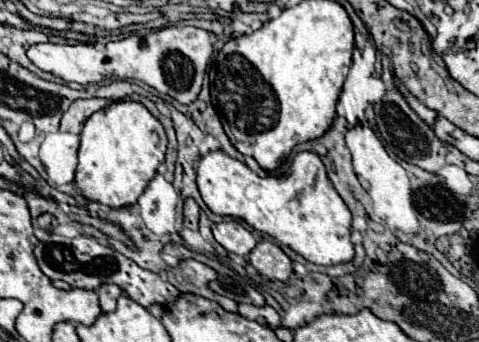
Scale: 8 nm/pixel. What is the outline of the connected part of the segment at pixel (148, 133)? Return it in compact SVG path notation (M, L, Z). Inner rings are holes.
M115 101L93 113L81 131L75 183L85 199L99 201L107 207L133 205L155 177L159 163L163 163L165 147L165 129L145 105L139 101Z

